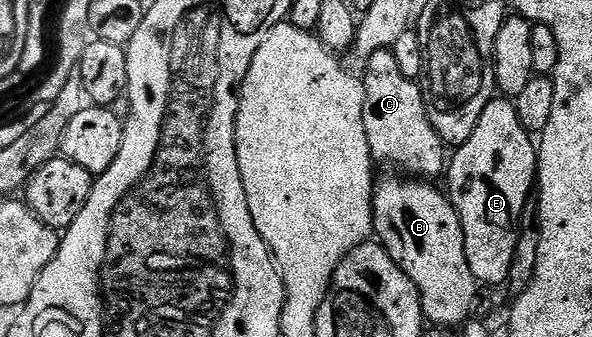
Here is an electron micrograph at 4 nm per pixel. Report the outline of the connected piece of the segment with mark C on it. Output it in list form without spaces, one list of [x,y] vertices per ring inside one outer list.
[[[391,49],[367,55],[362,73],[366,140],[377,163],[397,166],[397,171],[420,180],[436,180],[446,170],[446,144],[430,124],[424,107],[424,91],[413,79],[402,76]]]

